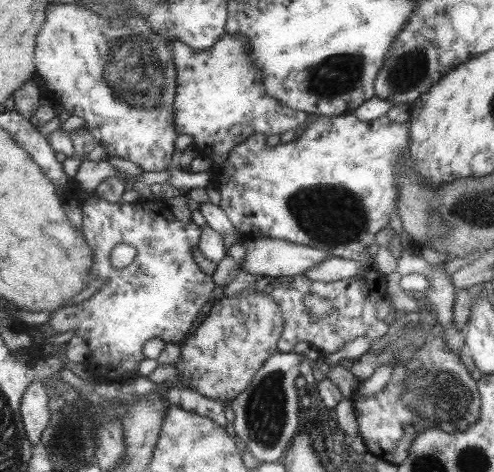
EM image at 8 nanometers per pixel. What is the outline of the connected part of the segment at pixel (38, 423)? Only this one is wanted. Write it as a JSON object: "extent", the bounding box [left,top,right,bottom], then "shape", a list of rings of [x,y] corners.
{"extent":[22,380,51,445],"shape":[[[41,380],[29,384],[22,400],[22,417],[29,441],[33,445],[39,444],[45,429],[51,422],[49,393]]]}

